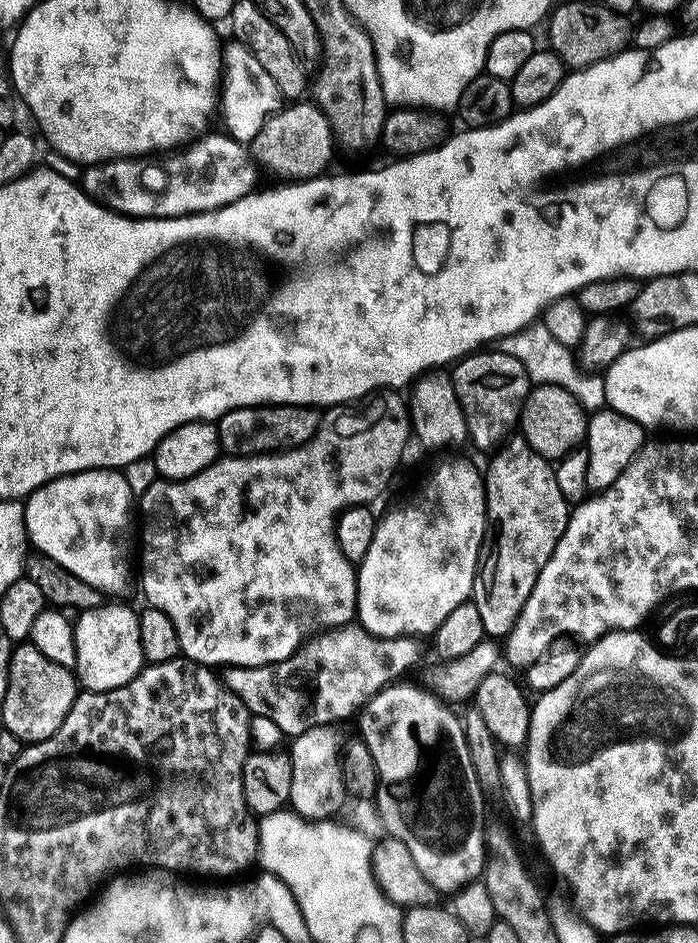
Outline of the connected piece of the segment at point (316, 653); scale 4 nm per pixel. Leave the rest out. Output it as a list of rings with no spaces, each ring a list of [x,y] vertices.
[[[348,622],[343,626],[332,626],[321,636],[301,643],[290,658],[277,664],[263,664],[260,668],[223,669],[222,683],[248,708],[252,716],[270,718],[282,730],[285,737],[301,736],[306,730],[331,725],[332,720],[344,720],[352,711],[364,708],[365,703],[376,696],[382,688],[399,681],[403,672],[408,672],[420,656],[420,648],[410,636],[376,636],[366,629]]]

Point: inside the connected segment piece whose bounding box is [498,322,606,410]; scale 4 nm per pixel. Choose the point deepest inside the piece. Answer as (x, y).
(546, 361)

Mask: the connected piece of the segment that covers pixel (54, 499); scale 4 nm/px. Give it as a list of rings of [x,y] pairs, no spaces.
[[[87,468],[85,472],[71,472],[35,488],[24,504],[24,529],[28,531],[31,547],[39,555],[58,562],[70,574],[82,578],[82,582],[98,589],[101,594],[108,595],[109,592],[112,595],[109,597],[123,597],[120,595],[127,590],[128,579],[134,576],[134,497],[130,486],[126,486],[123,471]]]

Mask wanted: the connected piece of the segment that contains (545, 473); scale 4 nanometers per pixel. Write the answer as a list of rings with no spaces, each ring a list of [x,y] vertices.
[[[513,435],[496,454],[488,464],[488,472],[486,468],[490,531],[470,597],[471,603],[478,606],[488,638],[504,638],[512,631],[538,582],[538,574],[542,574],[562,538],[570,515],[568,499],[558,490],[555,467],[535,452],[523,436]]]

